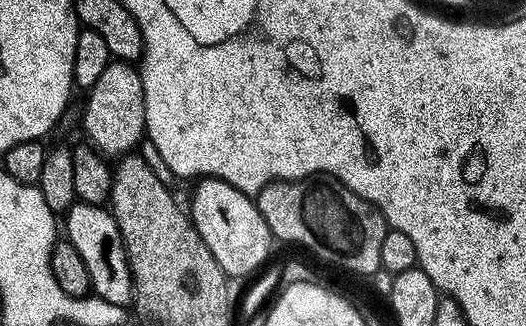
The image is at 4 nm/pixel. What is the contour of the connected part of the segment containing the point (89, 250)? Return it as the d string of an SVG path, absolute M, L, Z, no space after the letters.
M76 202L67 209L67 232L65 239L81 254L88 281L93 282L96 297L104 296L111 304L128 303L132 295L131 265L127 262L127 251L117 230L117 222L106 207L97 204Z

